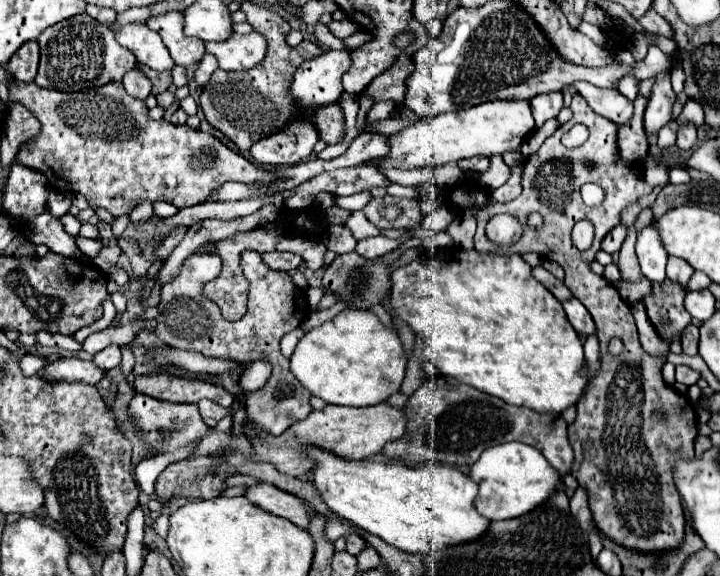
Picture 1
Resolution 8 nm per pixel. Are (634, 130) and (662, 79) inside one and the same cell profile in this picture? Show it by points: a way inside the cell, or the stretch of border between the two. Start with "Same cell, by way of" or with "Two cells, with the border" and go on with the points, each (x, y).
Two cells, with the border (647, 136), (644, 127), (645, 106), (647, 106), (647, 102), (651, 97), (651, 92), (653, 89), (653, 84), (655, 82), (655, 78)

